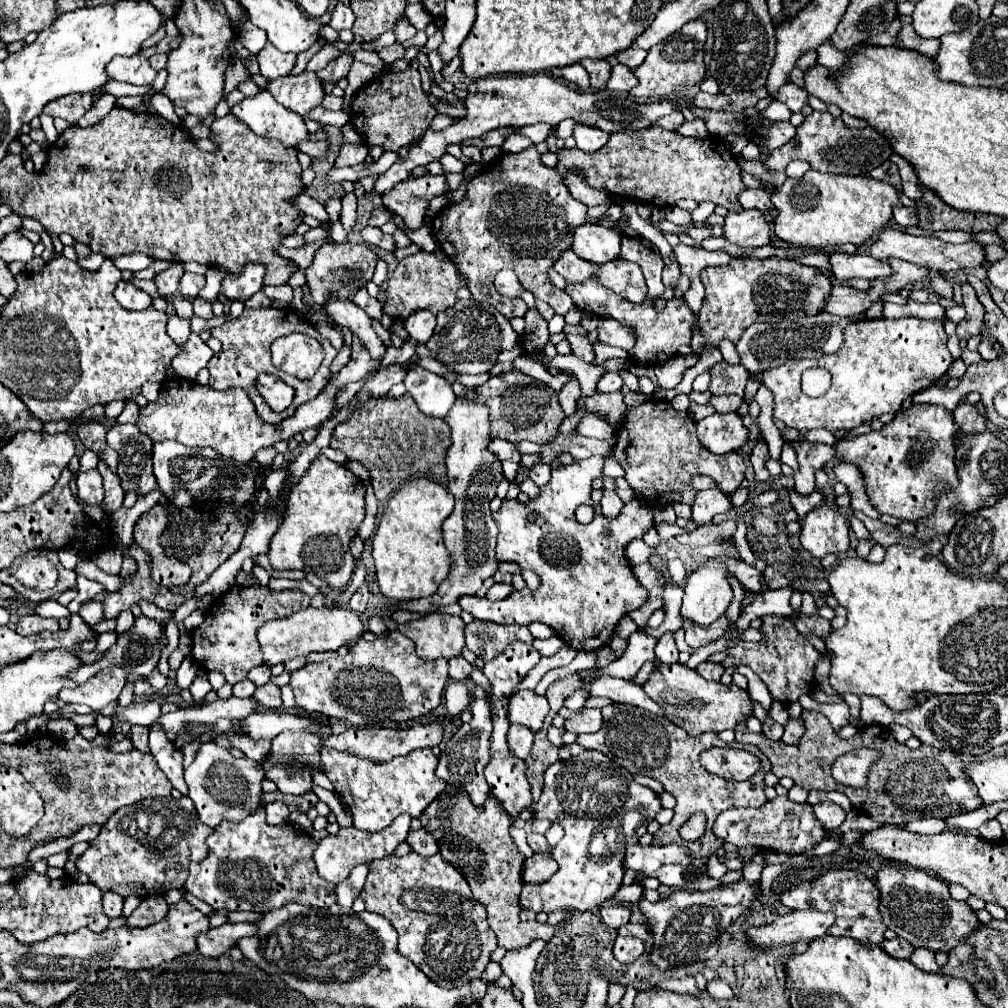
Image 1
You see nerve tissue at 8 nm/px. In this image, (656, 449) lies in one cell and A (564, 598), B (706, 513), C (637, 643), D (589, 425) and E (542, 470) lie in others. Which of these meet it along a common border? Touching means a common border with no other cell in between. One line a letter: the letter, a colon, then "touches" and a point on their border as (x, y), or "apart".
A: touches (644, 501)
B: touches (721, 491)
C: apart
D: touches (616, 440)
E: apart

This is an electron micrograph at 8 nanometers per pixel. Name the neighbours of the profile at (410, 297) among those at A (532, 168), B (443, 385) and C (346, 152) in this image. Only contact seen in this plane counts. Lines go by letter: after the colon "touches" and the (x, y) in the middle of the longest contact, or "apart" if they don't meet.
A: touches (458, 269)
B: apart
C: apart

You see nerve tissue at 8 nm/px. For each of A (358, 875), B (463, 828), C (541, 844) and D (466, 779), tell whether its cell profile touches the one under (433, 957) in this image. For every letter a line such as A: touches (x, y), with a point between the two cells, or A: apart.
A: touches (365, 879)
B: touches (472, 895)
C: apart
D: apart

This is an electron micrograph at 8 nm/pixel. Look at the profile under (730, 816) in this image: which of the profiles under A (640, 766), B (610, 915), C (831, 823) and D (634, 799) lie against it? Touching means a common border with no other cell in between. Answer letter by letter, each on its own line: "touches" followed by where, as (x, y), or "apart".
A: touches (725, 810)
B: apart
C: touches (818, 819)
D: apart

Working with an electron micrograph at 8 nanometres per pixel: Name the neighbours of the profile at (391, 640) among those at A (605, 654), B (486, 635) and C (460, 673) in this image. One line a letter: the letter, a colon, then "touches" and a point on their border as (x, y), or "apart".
A: apart
B: apart
C: touches (447, 670)

